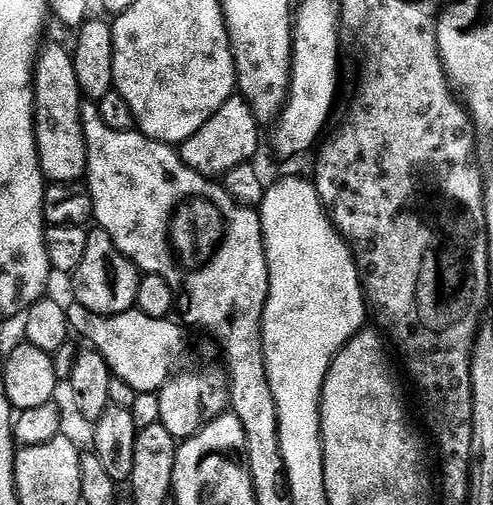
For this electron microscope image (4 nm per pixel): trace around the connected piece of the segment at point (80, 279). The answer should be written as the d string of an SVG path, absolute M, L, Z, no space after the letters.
M92 227L87 233L85 258L73 273L75 294L73 300L101 316L119 315L136 307L135 299L139 293L141 273L135 263L120 250L103 228Z

